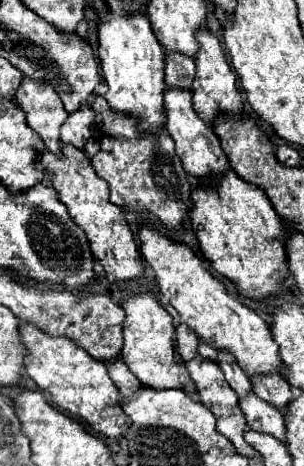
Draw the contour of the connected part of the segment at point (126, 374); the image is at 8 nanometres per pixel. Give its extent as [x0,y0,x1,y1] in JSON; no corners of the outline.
[104,357,140,399]

